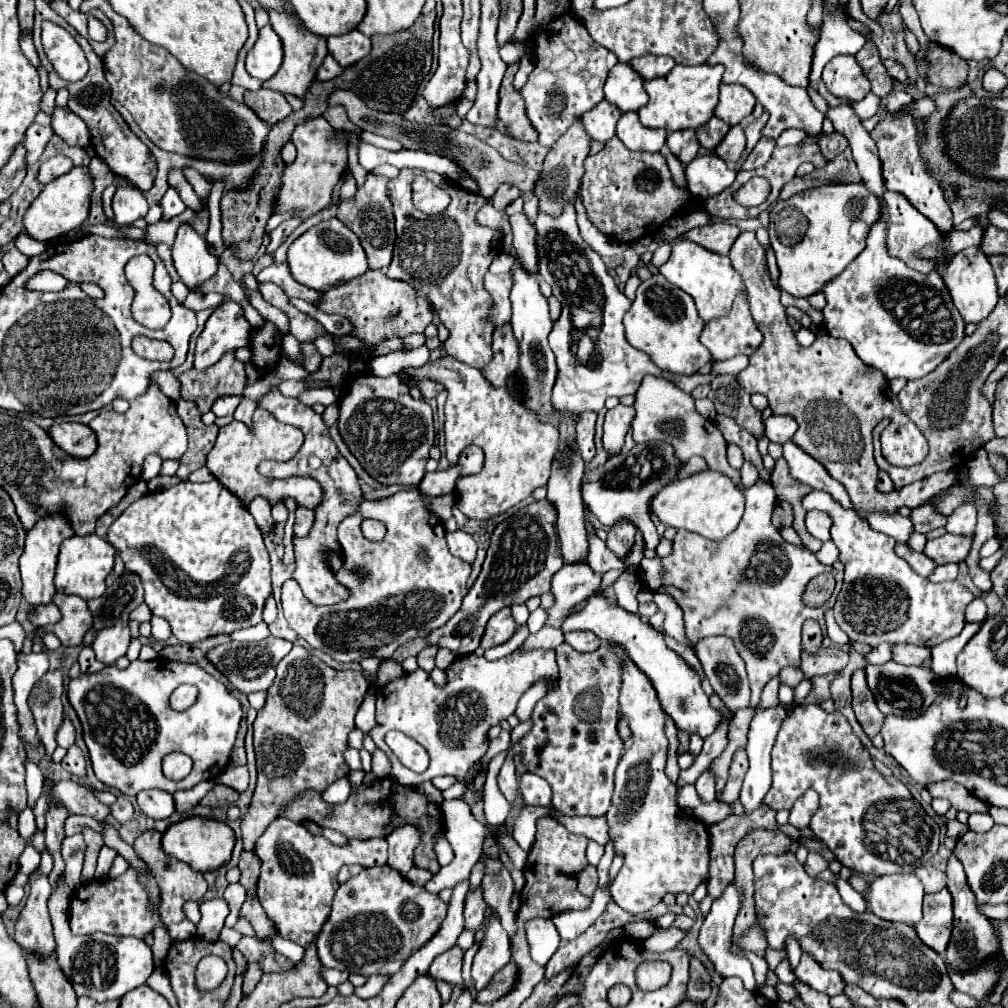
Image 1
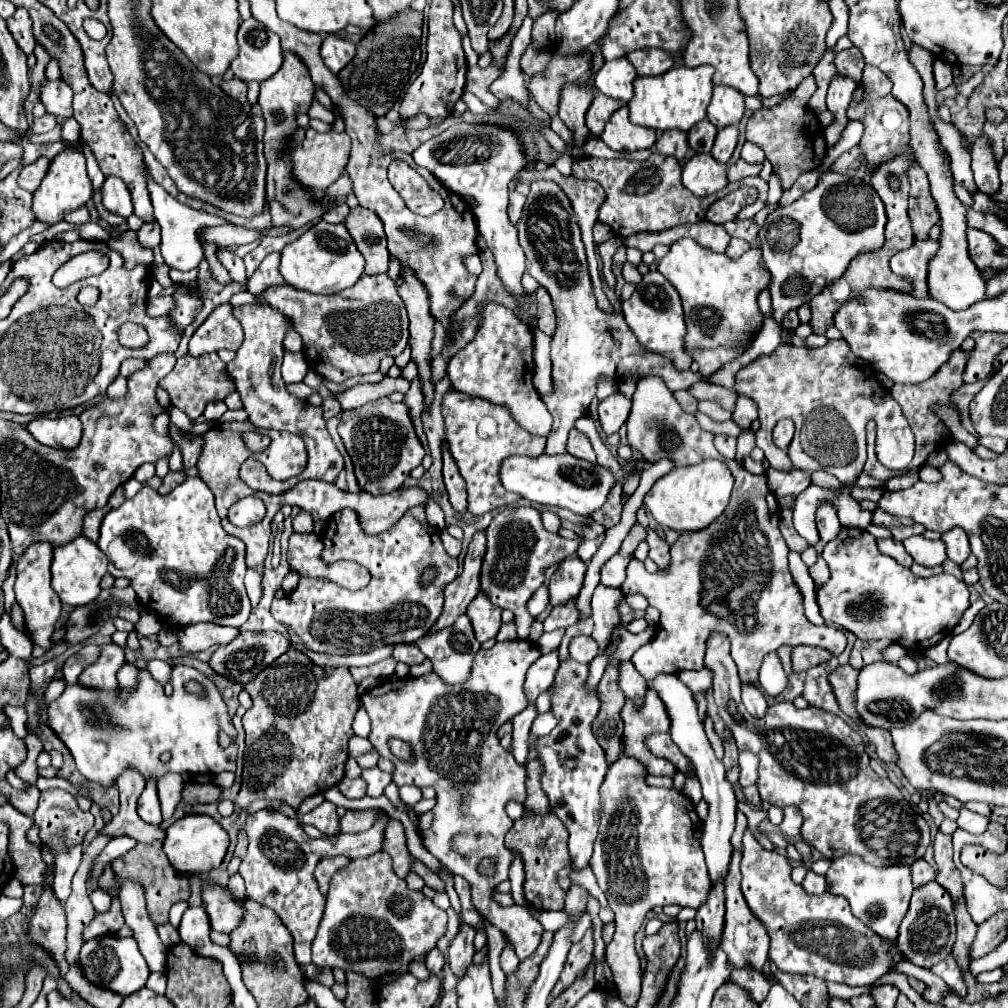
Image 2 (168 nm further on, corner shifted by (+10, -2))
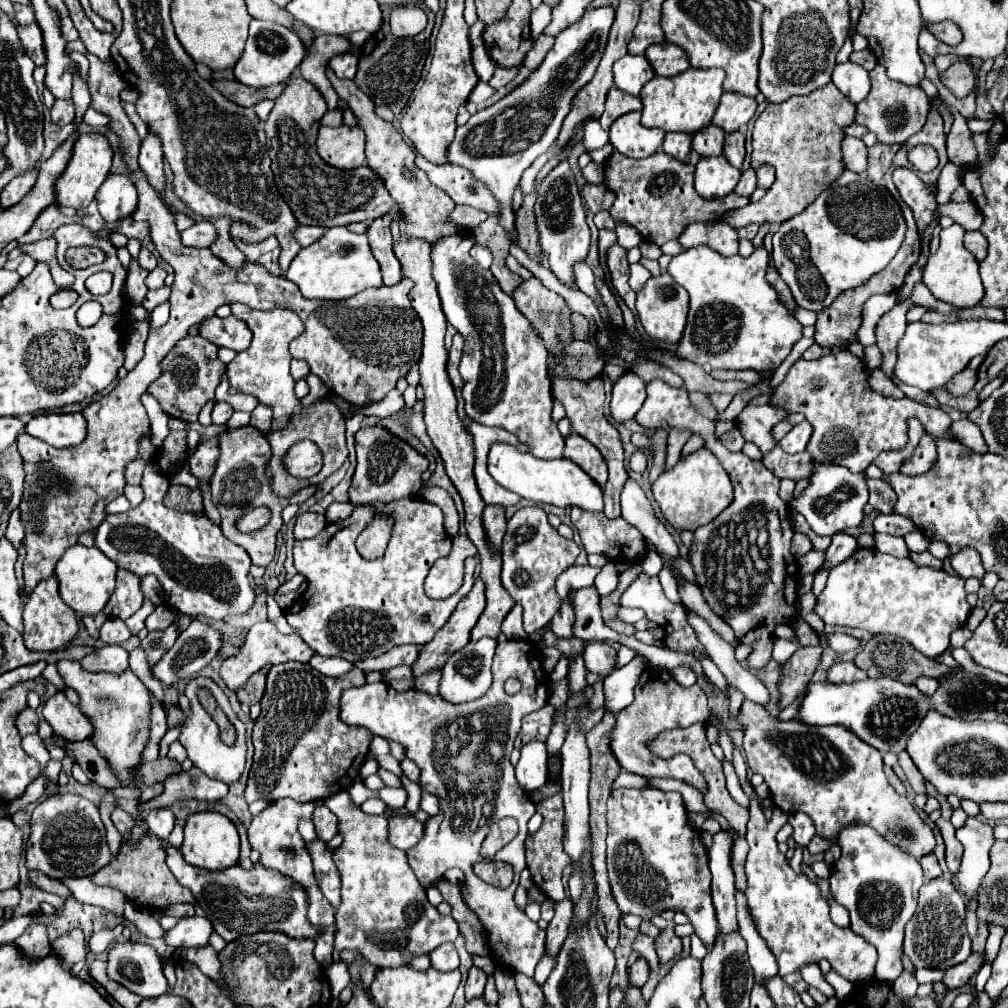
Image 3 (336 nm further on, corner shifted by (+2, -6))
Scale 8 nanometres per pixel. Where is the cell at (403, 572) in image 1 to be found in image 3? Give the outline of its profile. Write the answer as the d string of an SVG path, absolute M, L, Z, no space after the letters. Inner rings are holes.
M417 496L389 504L361 504L347 520L325 526L315 538L295 540L295 568L305 576L309 588L285 610L285 618L317 654L341 656L349 662L381 656L401 644L423 646L449 620L457 602L475 582L475 560L469 560L465 564L465 582L453 596L445 600L425 596L423 582L429 568L449 552L451 540L443 528L443 512L439 506ZM373 514L391 516L395 524L385 556L379 560L363 560L355 548L355 538L373 520Z

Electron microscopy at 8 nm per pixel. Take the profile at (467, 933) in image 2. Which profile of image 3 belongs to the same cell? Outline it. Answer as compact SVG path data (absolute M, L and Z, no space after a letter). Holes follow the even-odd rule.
M473 966L473 968L469 970L469 978L467 978L467 984L465 984L465 998L467 998L467 1000L473 1000L473 998L483 996L485 984L487 984L485 972Z

